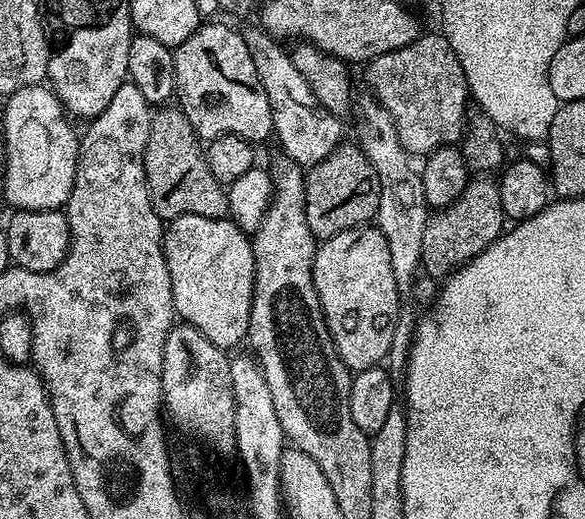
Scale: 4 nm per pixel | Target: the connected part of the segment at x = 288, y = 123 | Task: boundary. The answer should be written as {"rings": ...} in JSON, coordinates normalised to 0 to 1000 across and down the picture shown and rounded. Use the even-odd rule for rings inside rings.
{"rings":[[[434,48],[414,50],[410,62],[415,79],[422,79],[422,94],[429,94],[429,114],[436,118],[443,156],[450,156],[450,179],[456,179],[467,220],[467,260],[487,289],[482,291],[485,304],[501,308],[516,326],[535,322],[583,281],[585,231],[545,202],[538,179],[532,179],[532,164],[525,164],[525,156],[518,156],[518,141],[504,133],[499,104],[485,98],[480,92],[485,89],[458,60]]]}

